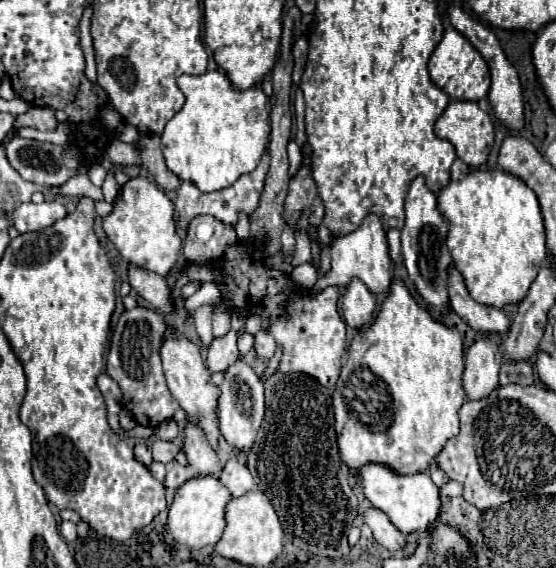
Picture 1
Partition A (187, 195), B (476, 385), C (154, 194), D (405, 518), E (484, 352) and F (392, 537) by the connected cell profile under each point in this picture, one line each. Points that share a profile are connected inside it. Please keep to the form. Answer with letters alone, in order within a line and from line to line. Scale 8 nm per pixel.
A
B E
C
D
F

